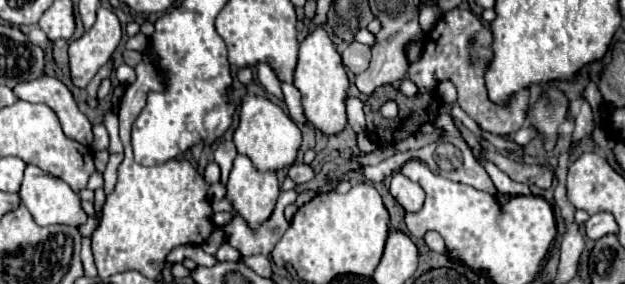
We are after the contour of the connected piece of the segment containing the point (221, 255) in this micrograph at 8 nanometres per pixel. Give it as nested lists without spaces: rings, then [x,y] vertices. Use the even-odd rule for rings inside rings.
[[[227,242],[217,250],[215,256],[217,256],[217,260],[221,260],[221,262],[225,262],[225,260],[233,260],[233,262],[235,262],[235,260],[241,258],[241,254],[239,254],[235,248],[231,248]]]

